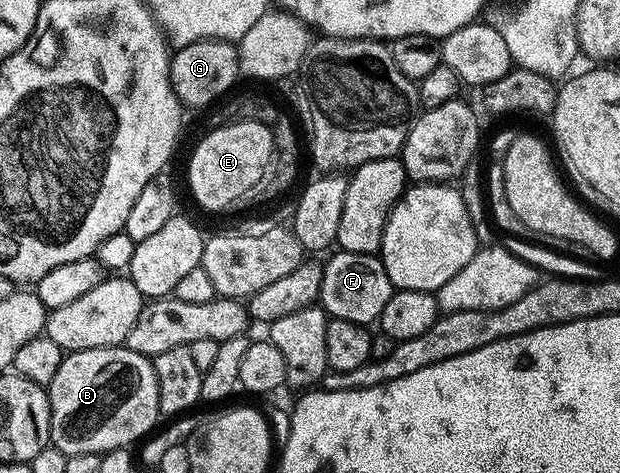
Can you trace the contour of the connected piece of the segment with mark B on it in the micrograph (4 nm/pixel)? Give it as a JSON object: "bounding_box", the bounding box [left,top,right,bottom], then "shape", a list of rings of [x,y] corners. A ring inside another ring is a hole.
{"bounding_box":[46,345,161,456],"shape":[[[125,345],[81,349],[64,354],[61,369],[57,369],[46,392],[51,402],[51,443],[54,450],[66,456],[77,453],[103,455],[118,447],[130,448],[131,443],[149,434],[155,422],[161,419],[154,362],[146,355],[133,353]]]}

